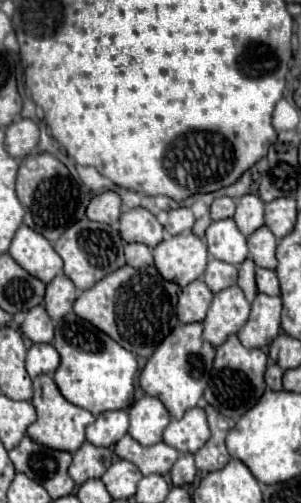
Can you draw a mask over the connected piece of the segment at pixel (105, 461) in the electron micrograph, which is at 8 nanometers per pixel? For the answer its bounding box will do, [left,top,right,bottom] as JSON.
[68,442,112,486]

